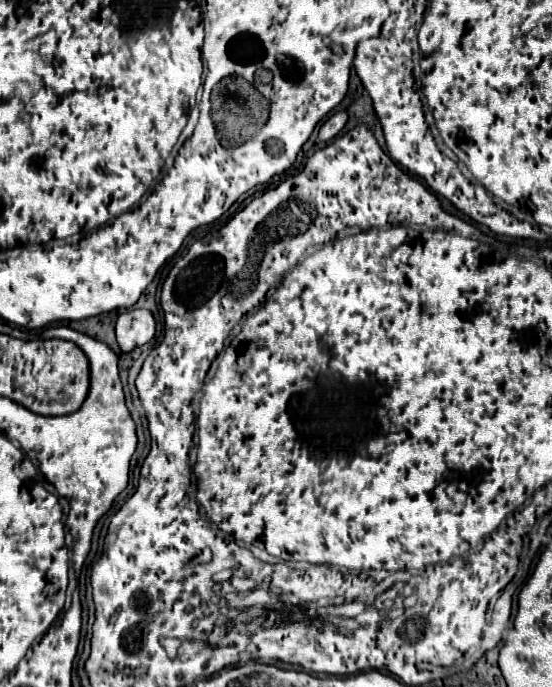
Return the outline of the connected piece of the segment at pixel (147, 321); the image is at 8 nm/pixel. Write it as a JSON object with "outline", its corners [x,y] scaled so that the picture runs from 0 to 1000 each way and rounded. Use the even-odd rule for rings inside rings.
{"outline":[[[234,450],[212,464],[212,499],[223,511],[263,502],[281,488],[281,464],[266,450]]]}

